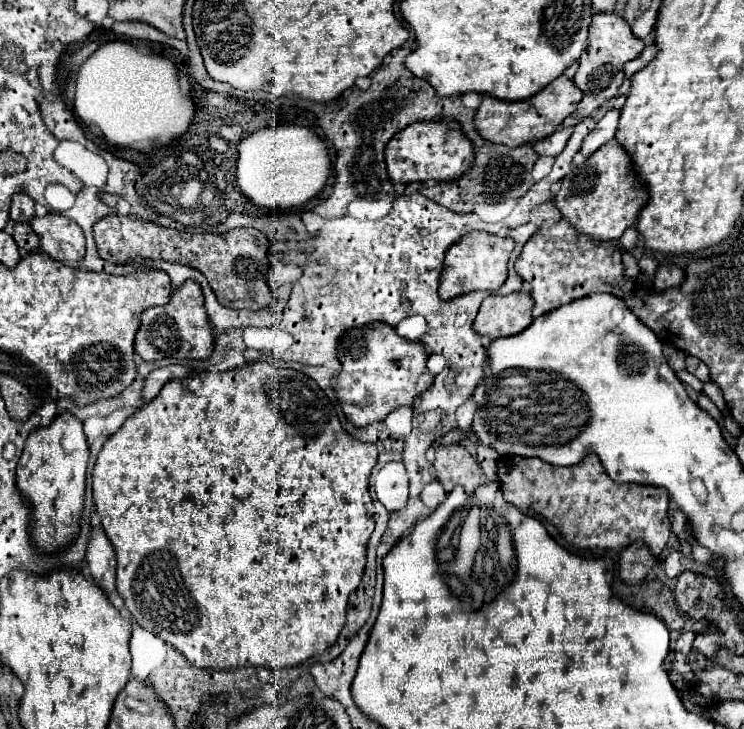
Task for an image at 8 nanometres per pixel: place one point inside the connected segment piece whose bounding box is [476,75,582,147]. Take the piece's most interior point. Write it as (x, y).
(511, 123)

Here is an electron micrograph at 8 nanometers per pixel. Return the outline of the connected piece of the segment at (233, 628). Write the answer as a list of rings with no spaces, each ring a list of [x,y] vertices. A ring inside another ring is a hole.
[[[252,361],[240,369],[220,373],[196,371],[186,379],[168,381],[156,399],[140,407],[108,437],[92,473],[94,503],[102,519],[102,529],[116,551],[116,591],[144,629],[174,645],[200,669],[228,669],[240,665],[270,665],[272,669],[284,669],[324,653],[336,643],[346,623],[348,597],[358,587],[364,573],[366,543],[374,531],[374,505],[368,493],[368,477],[376,459],[376,445],[354,441],[342,429],[334,405],[318,383],[296,369],[274,367],[268,361]]]

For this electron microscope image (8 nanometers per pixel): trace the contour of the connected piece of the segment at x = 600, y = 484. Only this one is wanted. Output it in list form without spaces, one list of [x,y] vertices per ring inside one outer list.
[[[504,455],[498,459],[502,495],[520,511],[534,509],[558,527],[564,539],[580,549],[612,549],[620,553],[634,541],[644,541],[654,557],[660,557],[668,535],[668,491],[654,485],[618,485],[602,467],[598,455],[586,455],[578,465],[558,467],[538,457]]]

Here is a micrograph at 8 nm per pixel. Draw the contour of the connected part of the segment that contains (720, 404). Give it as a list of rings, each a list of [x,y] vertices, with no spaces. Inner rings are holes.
[[[710,381],[710,383],[706,383],[704,385],[704,389],[702,389],[712,401],[714,401],[714,405],[720,409],[720,411],[724,411],[726,409],[726,403],[724,403],[724,397],[722,397],[722,391],[720,391],[720,387],[714,383],[714,381]]]

